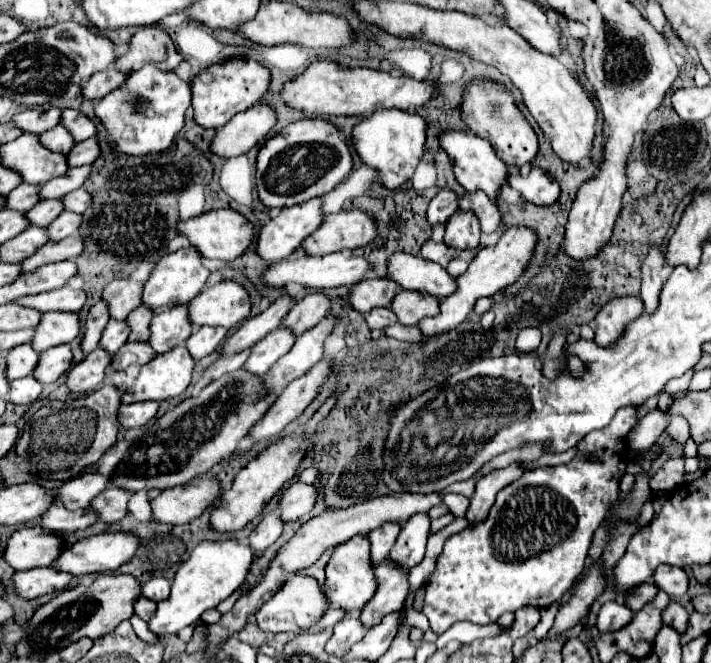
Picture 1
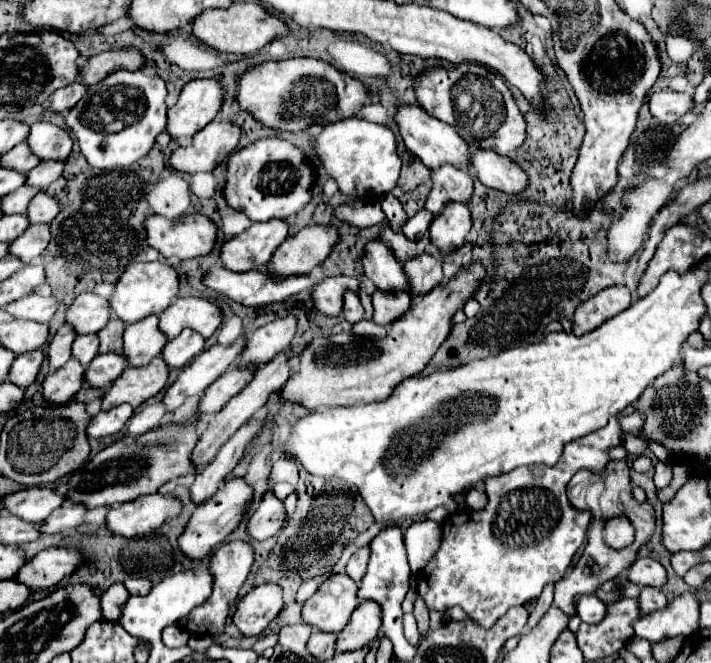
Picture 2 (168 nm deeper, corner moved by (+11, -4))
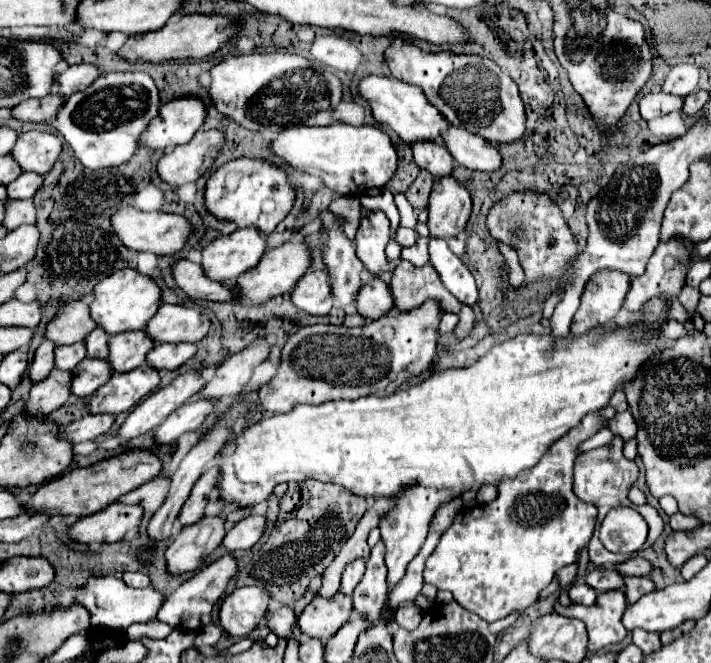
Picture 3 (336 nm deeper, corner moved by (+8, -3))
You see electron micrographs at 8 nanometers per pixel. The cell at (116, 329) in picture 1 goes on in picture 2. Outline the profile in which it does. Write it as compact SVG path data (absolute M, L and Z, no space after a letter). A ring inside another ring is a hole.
M97 333L89 335L79 335L73 343L73 357L81 361L85 367L99 355L99 339Z

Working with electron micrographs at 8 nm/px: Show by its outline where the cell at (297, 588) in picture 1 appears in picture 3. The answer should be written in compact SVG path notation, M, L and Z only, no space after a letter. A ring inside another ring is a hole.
M260 586L236 588L220 604L220 626L230 636L248 636L262 622L268 600L268 592Z

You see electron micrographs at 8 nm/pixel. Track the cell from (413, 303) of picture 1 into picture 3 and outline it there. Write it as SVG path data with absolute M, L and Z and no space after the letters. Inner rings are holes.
M380 278L366 282L356 296L356 312L368 320L384 316L392 308L392 294L388 284Z

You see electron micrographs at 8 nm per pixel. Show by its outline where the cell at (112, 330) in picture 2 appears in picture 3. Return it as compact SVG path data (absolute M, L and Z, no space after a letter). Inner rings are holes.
M94 328L90 334L84 336L84 346L90 358L106 358L108 356L108 334L104 330Z

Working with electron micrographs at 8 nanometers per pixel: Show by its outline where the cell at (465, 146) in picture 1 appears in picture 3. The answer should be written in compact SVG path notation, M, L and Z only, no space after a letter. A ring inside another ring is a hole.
M368 74L360 80L358 90L360 90L360 96L370 104L374 120L378 124L390 126L408 144L416 140L436 140L440 132L446 130L448 126L444 116L426 100L426 96L418 86L408 86L406 82L400 82L396 78Z

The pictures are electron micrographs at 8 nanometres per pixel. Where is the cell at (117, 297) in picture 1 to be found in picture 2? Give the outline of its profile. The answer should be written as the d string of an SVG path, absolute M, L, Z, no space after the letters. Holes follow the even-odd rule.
M81 293L67 309L67 323L71 323L79 335L101 331L109 317L109 299L95 293Z

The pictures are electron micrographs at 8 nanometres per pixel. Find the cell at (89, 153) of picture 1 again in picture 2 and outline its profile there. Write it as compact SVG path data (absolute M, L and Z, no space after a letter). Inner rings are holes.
M57 159L57 161L45 161L45 163L39 163L33 171L27 173L27 185L35 185L35 187L41 187L41 189L47 189L55 179L61 177L61 171L65 167L65 159Z

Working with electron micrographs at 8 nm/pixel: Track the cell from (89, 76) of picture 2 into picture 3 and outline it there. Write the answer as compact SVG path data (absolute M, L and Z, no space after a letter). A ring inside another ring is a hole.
M74 64L68 66L64 72L56 76L56 92L62 98L68 98L76 92L86 90L96 78L100 76L100 70L92 64Z

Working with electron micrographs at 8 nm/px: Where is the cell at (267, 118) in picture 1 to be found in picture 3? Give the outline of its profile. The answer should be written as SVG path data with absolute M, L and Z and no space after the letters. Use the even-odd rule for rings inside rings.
M200 130L188 144L176 146L172 150L168 150L156 166L156 174L160 176L162 182L166 182L172 188L178 188L186 182L196 182L216 160L216 154L222 150L224 146L224 136L218 130Z

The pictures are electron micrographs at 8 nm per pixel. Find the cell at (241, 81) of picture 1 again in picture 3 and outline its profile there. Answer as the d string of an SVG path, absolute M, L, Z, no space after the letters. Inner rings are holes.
M182 96L160 106L156 120L140 136L140 146L156 150L174 148L192 140L206 118L206 108L196 96Z

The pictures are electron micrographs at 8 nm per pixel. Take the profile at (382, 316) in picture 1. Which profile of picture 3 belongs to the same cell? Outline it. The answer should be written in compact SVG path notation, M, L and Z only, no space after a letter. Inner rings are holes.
M330 210L320 212L320 220L326 230L322 256L326 272L330 274L332 296L342 304L354 304L354 298L362 286L360 272L364 270L364 264L356 256L354 242L344 234L340 220Z

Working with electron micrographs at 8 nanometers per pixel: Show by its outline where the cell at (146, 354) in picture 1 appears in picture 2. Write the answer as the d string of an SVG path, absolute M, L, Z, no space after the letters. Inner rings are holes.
M123 353L97 355L85 371L85 381L91 387L109 387L127 367L129 367L129 361L125 359Z

